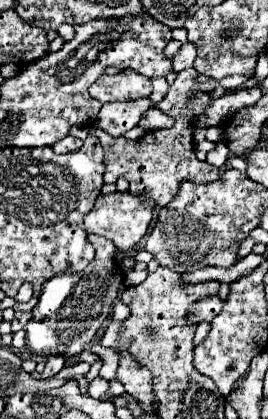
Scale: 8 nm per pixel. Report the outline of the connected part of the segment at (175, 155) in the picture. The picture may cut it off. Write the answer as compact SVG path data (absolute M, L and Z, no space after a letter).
M186 69L180 71L176 81L170 85L168 95L164 97L162 103L158 103L158 109L164 111L166 115L172 115L176 119L172 129L156 129L146 133L138 141L128 141L124 137L110 137L102 129L94 127L92 135L100 139L100 145L104 149L104 183L116 183L118 177L126 177L130 183L130 193L132 195L144 195L150 197L156 205L164 207L168 205L174 195L178 193L180 181L194 181L194 183L212 183L220 177L220 171L206 161L198 161L194 155L194 141L192 141L192 131L198 115L206 109L210 95L198 95L190 99L192 87L196 85L194 81L196 71Z

